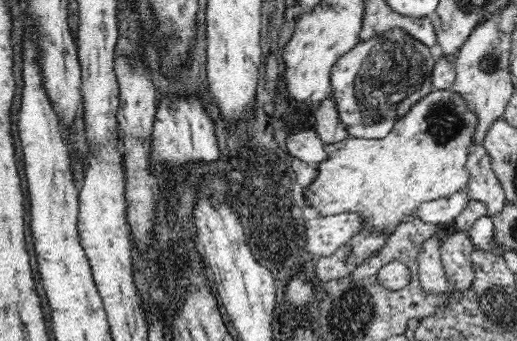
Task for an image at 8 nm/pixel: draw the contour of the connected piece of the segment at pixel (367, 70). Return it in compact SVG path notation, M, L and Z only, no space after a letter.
M394 27L366 42L359 42L332 66L330 83L340 122L352 137L382 139L408 111L432 93L434 58L428 46Z

